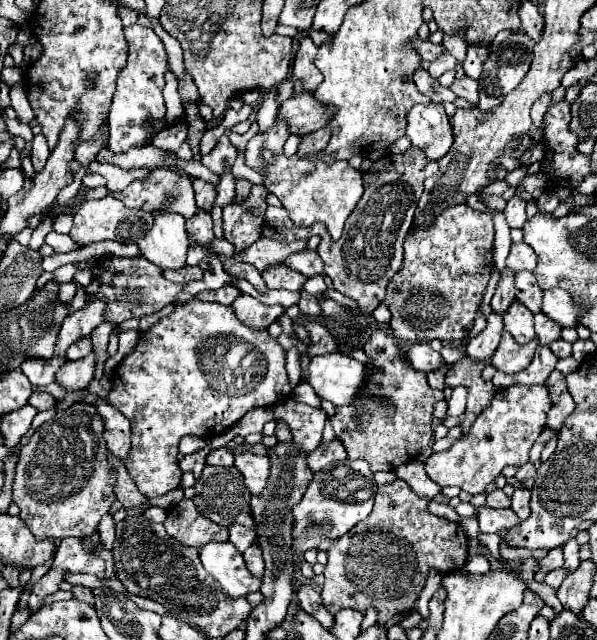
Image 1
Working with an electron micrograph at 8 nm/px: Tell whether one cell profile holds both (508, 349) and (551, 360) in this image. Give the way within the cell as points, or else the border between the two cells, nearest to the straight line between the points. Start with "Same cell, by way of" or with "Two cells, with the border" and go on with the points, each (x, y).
Two cells, with the border (495, 370), (508, 375), (526, 369), (531, 364), (535, 349), (540, 344)

